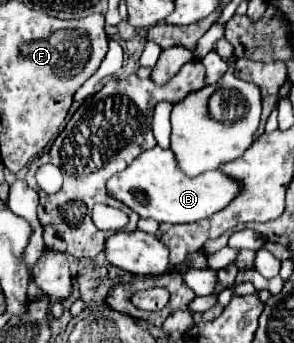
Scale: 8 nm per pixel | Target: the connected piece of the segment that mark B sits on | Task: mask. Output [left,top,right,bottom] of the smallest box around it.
[107,147,239,223]

